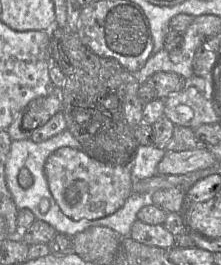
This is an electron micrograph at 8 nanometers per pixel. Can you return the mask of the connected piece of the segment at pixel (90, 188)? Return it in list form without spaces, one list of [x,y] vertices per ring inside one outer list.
[[[61,147],[45,163],[49,190],[61,211],[73,220],[99,219],[121,208],[132,194],[132,162],[124,166],[107,166],[71,147]]]

